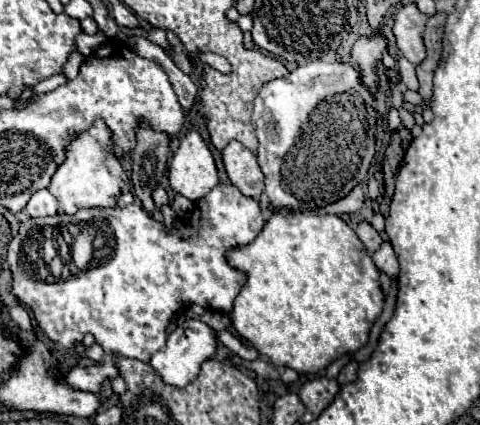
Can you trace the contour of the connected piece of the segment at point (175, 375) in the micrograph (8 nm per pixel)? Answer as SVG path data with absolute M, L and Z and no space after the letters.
M193 318L193 320L185 320L177 330L173 330L167 336L165 348L151 356L151 366L167 384L187 386L191 380L195 380L201 364L207 358L211 358L215 354L215 350L217 350L217 338L215 338L213 328L209 328L205 322Z

